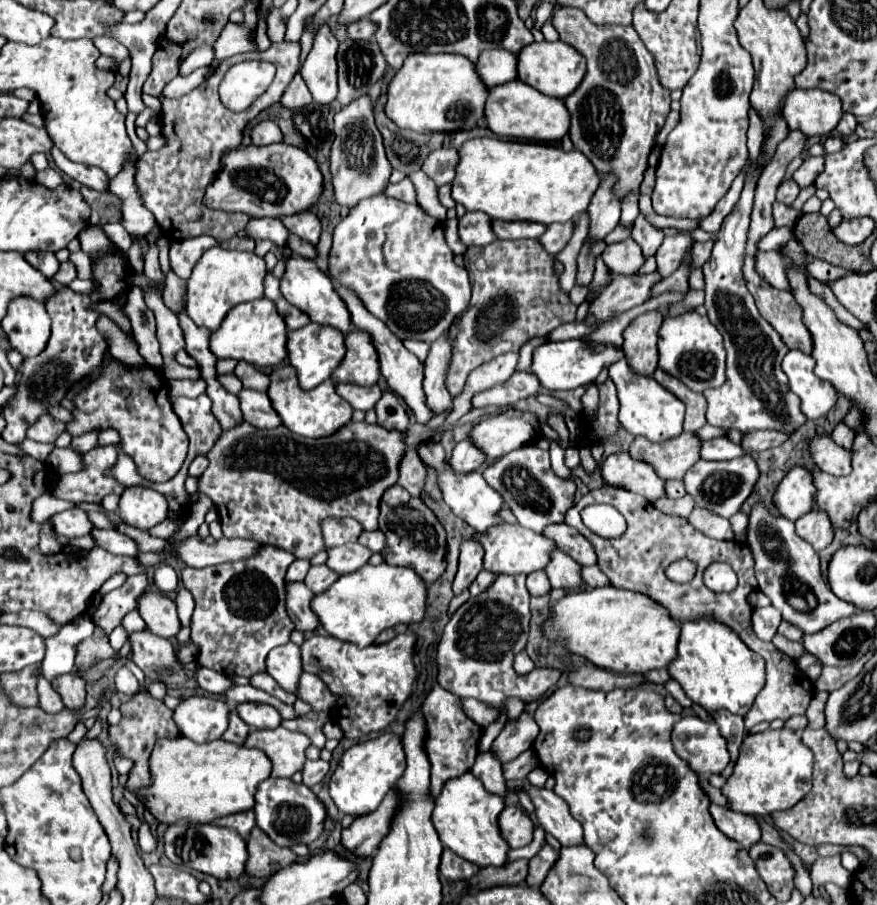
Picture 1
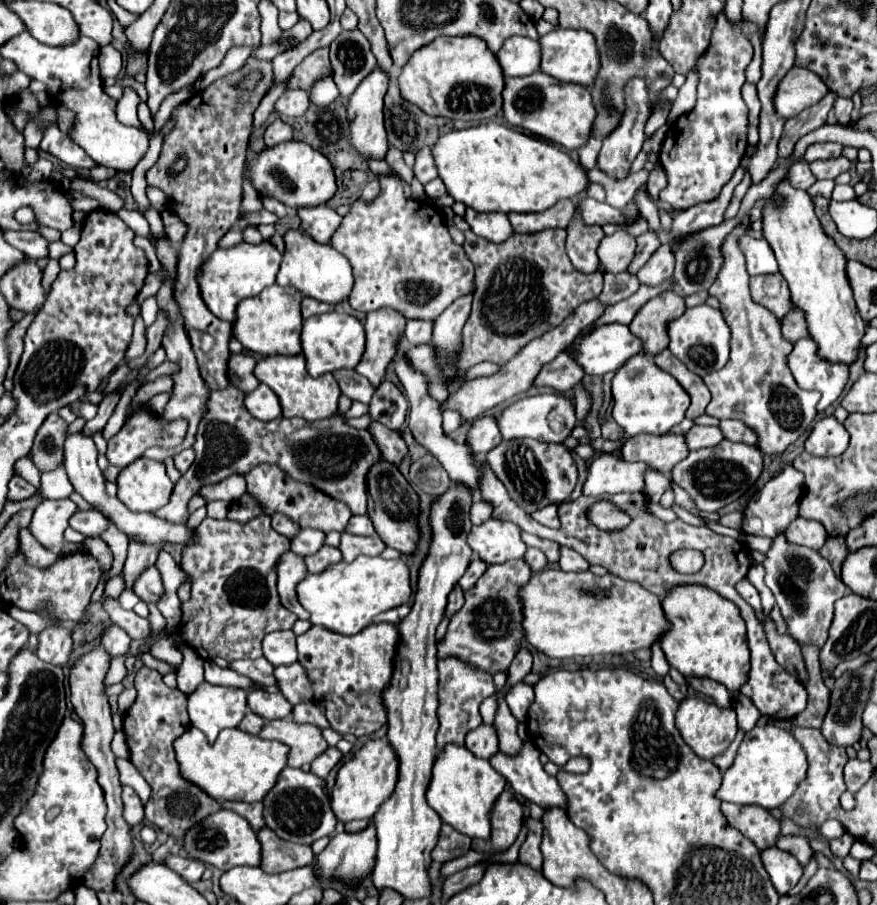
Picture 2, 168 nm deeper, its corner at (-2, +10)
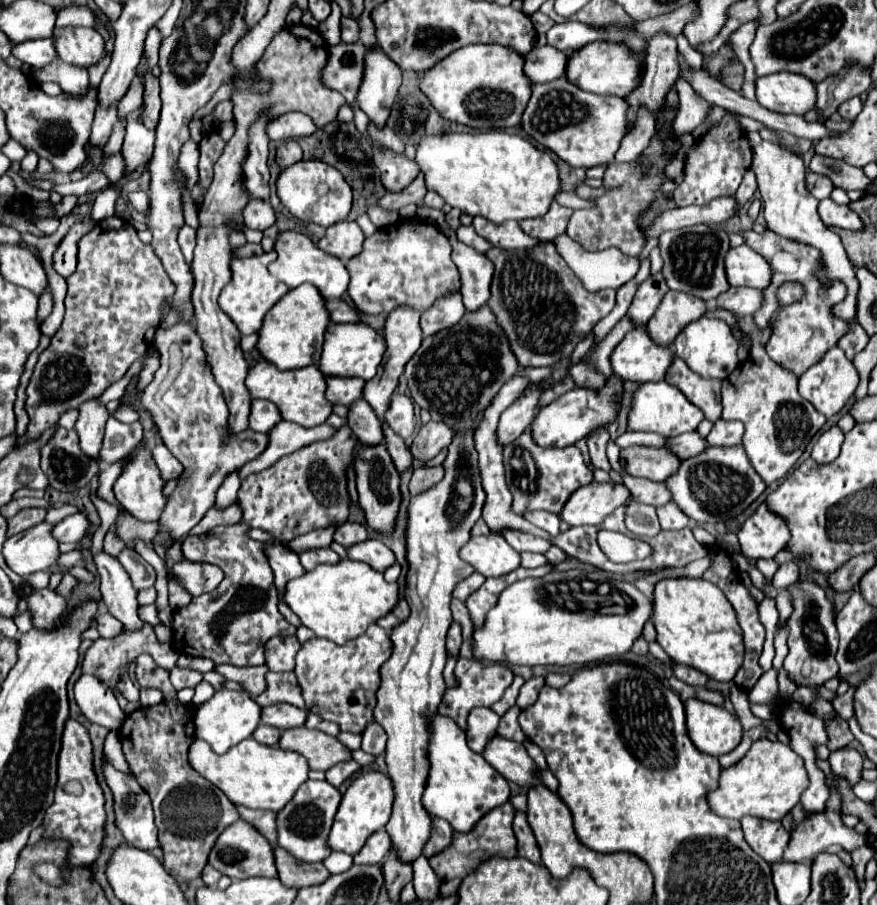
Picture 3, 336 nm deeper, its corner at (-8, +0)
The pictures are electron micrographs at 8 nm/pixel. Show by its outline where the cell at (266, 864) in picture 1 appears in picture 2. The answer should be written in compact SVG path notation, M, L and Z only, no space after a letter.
M263 826L257 834L261 842L261 868L263 872L277 874L285 870L293 870L299 866L307 866L313 862L313 852L305 844L291 844L281 840L271 828Z

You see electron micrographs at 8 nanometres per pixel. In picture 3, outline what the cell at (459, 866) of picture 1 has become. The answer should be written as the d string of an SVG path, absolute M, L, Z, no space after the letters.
M431 818L431 826L433 826L431 838L423 846L423 856L427 856L427 858L431 858L433 854L439 854L443 848L447 848L451 844L451 836L453 836L453 828L443 818Z

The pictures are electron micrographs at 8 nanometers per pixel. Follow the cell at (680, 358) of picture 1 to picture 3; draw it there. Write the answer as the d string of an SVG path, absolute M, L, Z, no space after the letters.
M703 316L701 320L697 322L691 322L687 324L681 334L675 338L673 342L673 348L675 348L675 354L687 362L687 366L699 374L701 378L719 378L719 380L725 380L739 364L737 360L737 338L733 336L731 328L719 320L719 318L709 318L709 316Z

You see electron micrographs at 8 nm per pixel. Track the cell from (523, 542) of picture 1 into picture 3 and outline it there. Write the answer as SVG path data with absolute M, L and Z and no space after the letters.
M493 532L471 538L459 550L459 556L483 576L503 576L519 566L519 552Z

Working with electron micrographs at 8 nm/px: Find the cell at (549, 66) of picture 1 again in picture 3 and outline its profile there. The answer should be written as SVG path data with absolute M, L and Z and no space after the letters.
M599 40L599 42L591 42L589 46L585 46L577 52L571 52L565 74L581 90L595 92L595 94L613 94L613 96L625 98L641 82L643 62L645 62L645 56L639 52L633 52L627 44Z

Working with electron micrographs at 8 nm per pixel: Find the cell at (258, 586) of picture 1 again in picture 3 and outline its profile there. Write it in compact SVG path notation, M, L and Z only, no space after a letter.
M217 526L201 536L187 536L183 542L185 558L211 562L225 572L223 582L207 594L195 596L187 606L173 612L173 646L187 656L203 656L215 664L259 666L265 664L263 644L271 636L293 636L291 626L277 610L279 592L273 586L273 572L263 552L263 544L245 536L249 526Z

